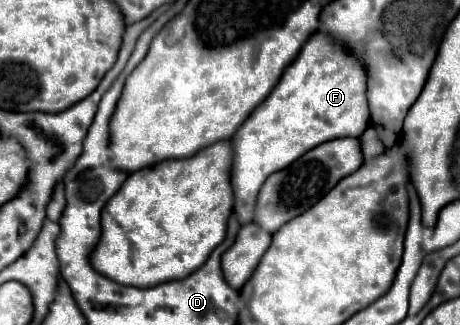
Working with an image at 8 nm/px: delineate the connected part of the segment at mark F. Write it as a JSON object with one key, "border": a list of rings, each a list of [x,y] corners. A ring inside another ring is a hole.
{"border":[[[314,33],[300,49],[300,55],[284,69],[280,83],[230,137],[234,191],[234,215],[240,225],[252,221],[256,195],[264,179],[288,167],[312,147],[328,139],[360,137],[368,127],[366,73],[362,63],[334,45],[324,33]]]}

